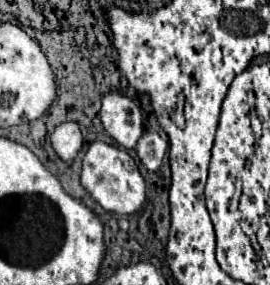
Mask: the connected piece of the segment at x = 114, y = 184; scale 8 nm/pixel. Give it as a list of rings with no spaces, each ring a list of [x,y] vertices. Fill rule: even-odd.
[[[92,143],[82,159],[82,173],[80,173],[82,187],[90,193],[90,197],[106,211],[118,215],[136,213],[146,201],[146,183],[136,167],[136,161],[130,153],[122,147],[114,147],[108,143]]]

